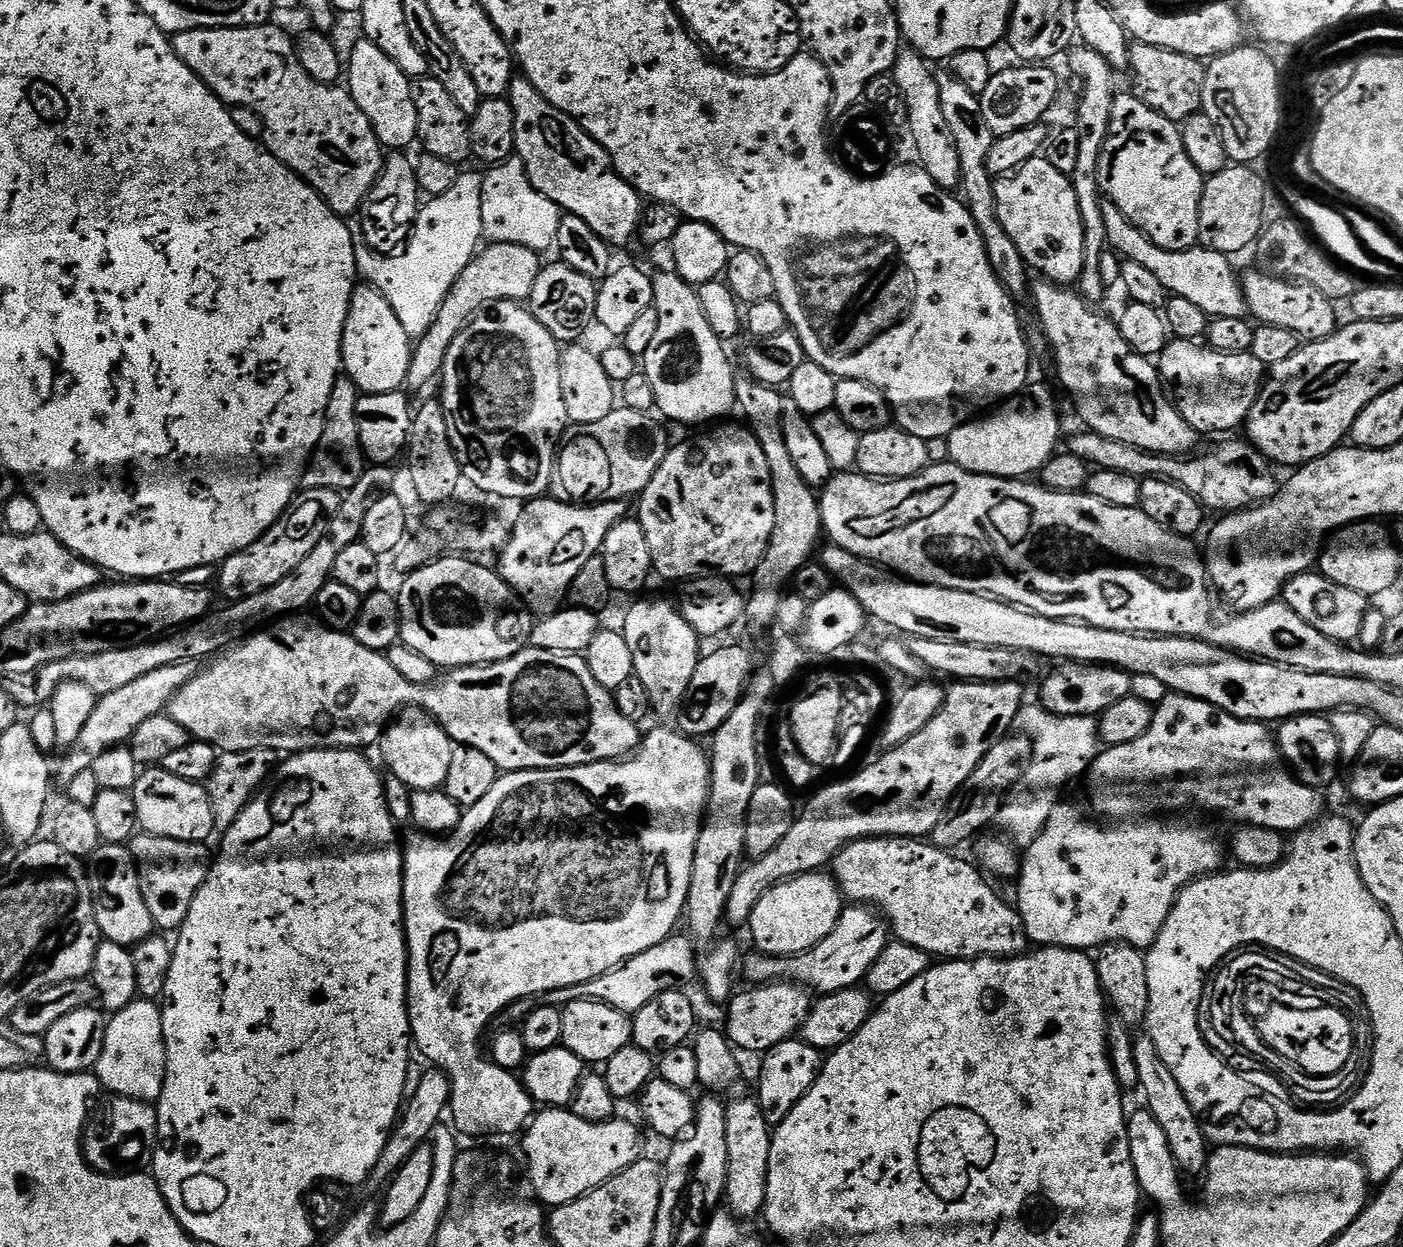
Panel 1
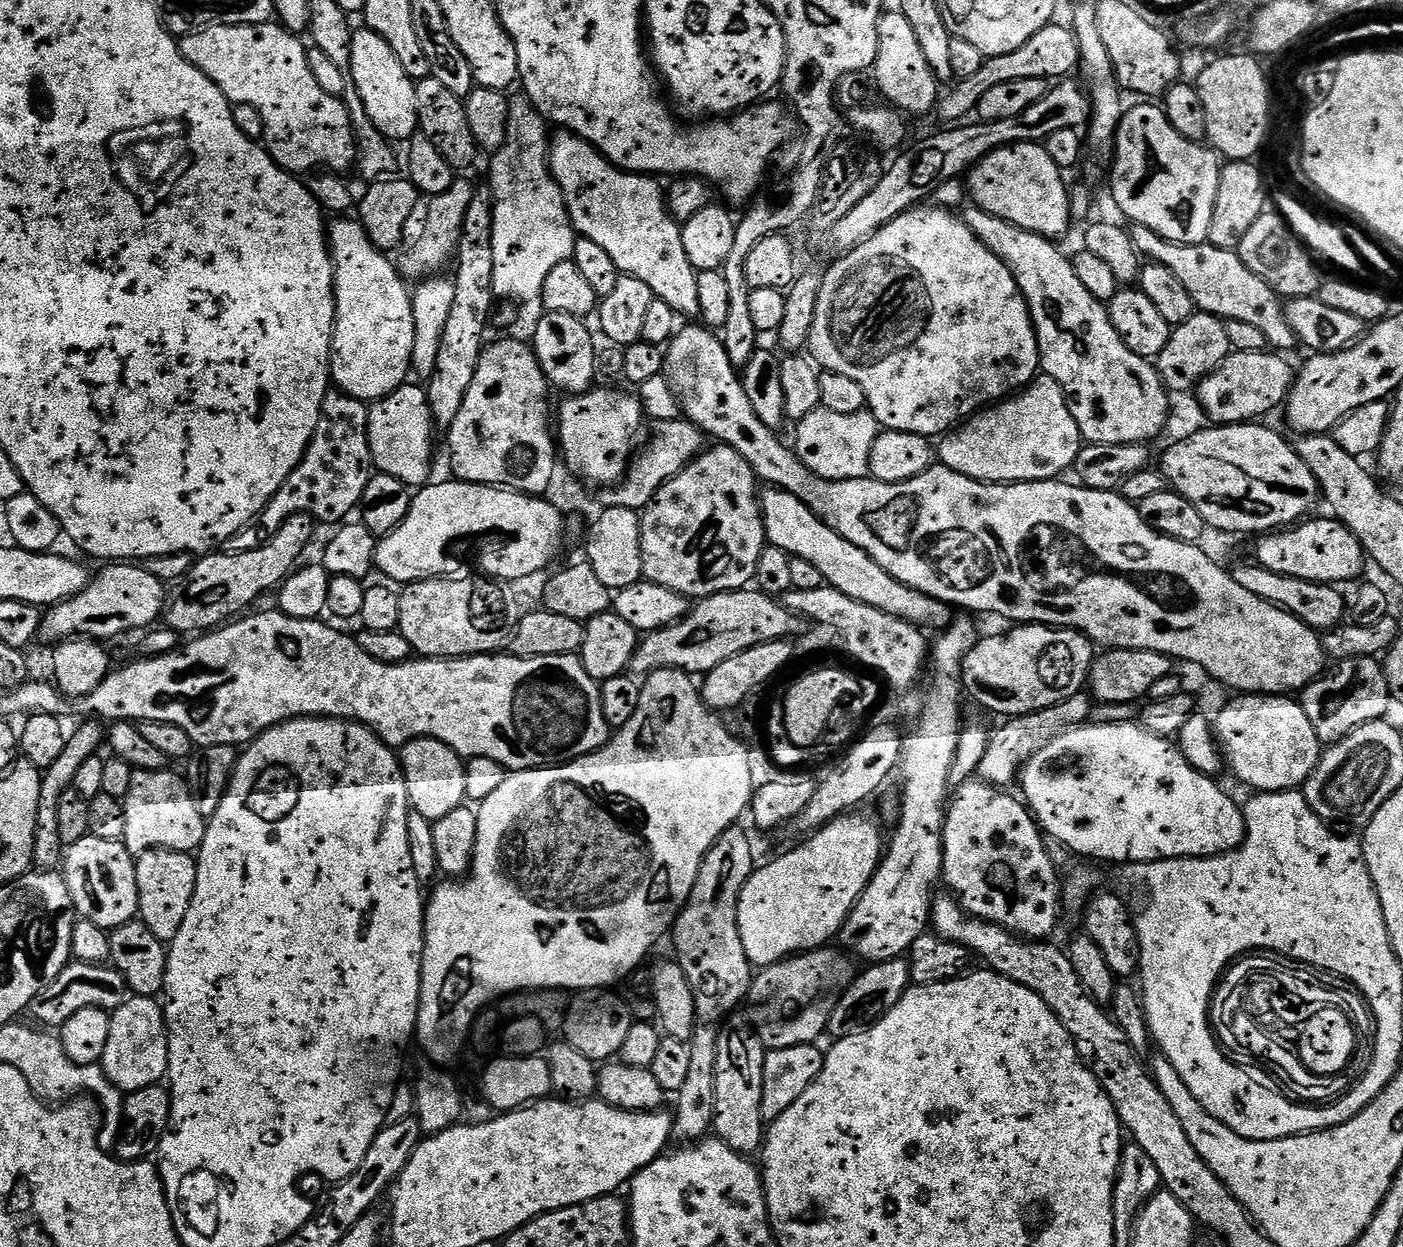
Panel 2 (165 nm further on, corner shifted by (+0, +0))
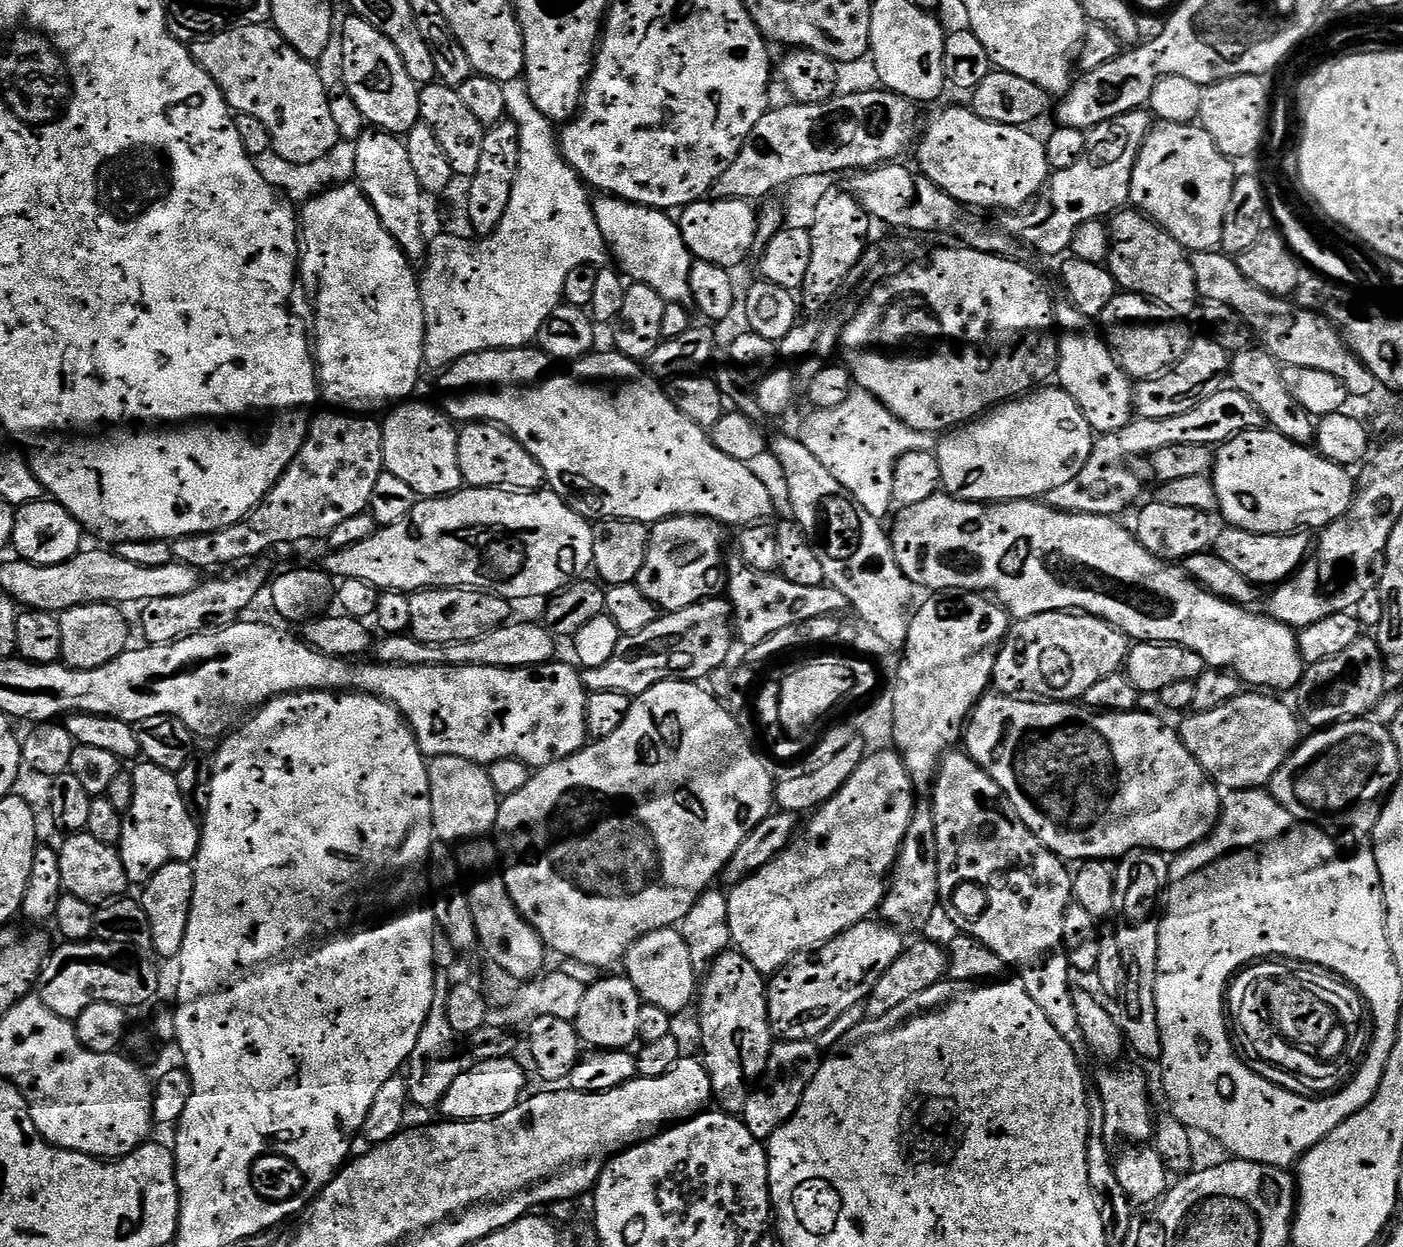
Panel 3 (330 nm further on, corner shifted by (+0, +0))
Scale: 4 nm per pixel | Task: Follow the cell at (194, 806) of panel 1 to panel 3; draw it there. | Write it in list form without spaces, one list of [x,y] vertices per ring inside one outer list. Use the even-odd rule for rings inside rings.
[[[147,762],[137,763],[135,767],[131,769],[134,802],[130,802],[130,810],[124,816],[118,851],[122,866],[126,866],[129,885],[143,886],[170,862],[195,861],[196,851],[200,849],[201,825],[192,817],[190,810],[186,810],[186,802],[182,802],[182,790],[178,790],[173,773]]]

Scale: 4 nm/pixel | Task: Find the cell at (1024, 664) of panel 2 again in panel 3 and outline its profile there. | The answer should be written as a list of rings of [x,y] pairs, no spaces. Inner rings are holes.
[[[1047,612],[1016,620],[1008,629],[1008,637],[996,655],[996,665],[992,671],[992,684],[1000,694],[1027,694],[1045,702],[1076,702],[1102,678],[1121,671],[1128,659],[1129,637],[1097,616],[1070,612]]]

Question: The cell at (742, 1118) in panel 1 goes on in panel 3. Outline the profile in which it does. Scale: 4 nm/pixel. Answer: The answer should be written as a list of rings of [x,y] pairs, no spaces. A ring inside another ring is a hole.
[[[723,952],[703,977],[698,1008],[699,1004],[700,1044],[704,1047],[702,1059],[710,1074],[715,1103],[729,1114],[743,1113],[760,1077],[768,1068],[774,1043],[768,1017],[766,977],[754,970],[741,952]]]

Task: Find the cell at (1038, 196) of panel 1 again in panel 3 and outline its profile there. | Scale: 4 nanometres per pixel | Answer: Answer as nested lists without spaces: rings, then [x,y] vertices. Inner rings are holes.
[[[968,106],[942,109],[925,128],[923,125],[915,148],[916,160],[920,163],[918,168],[923,176],[930,178],[934,186],[950,194],[950,198],[954,198],[959,204],[976,210],[1020,208],[1040,193],[1050,175],[1044,140],[1041,137],[1036,137],[1032,130],[1018,124],[991,124]]]

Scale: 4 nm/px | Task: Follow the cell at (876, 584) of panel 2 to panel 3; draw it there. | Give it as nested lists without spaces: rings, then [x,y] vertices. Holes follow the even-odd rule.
[[[536,346],[499,348],[493,352],[472,352],[461,360],[449,364],[439,373],[440,396],[444,399],[443,411],[456,422],[483,422],[498,424],[504,428],[534,457],[538,466],[542,466],[547,487],[557,492],[563,500],[569,501],[573,510],[589,522],[636,520],[639,524],[651,526],[671,516],[705,516],[725,526],[731,526],[731,524],[751,526],[769,519],[768,515],[772,512],[771,490],[751,472],[753,469],[749,465],[722,454],[722,450],[718,450],[718,446],[712,441],[711,435],[694,422],[690,422],[690,418],[686,418],[686,414],[682,414],[682,410],[678,410],[674,402],[670,402],[667,391],[661,385],[659,388],[656,385],[659,383],[637,361],[615,350],[609,350],[609,352],[596,350],[589,355],[581,356],[579,360],[571,361],[565,367],[568,368],[565,372],[560,368],[563,367],[557,366],[551,356],[546,355]]]

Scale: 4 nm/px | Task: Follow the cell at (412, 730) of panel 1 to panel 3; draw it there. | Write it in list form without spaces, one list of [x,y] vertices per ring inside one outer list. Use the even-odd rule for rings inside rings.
[[[433,756],[428,760],[428,781],[432,830],[441,841],[475,840],[487,837],[495,829],[501,797],[490,786],[487,767],[457,756]]]

